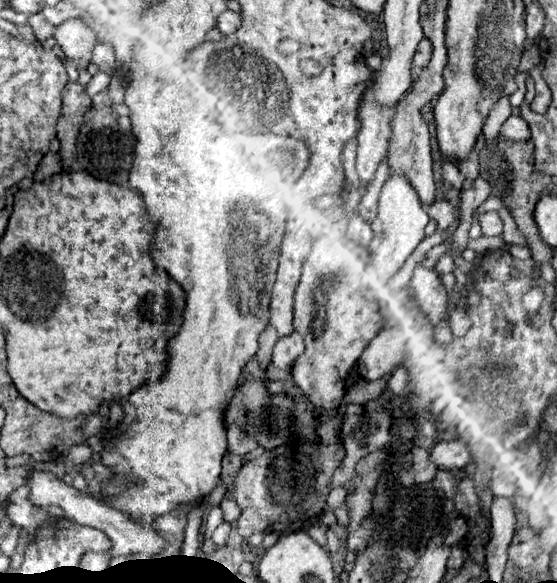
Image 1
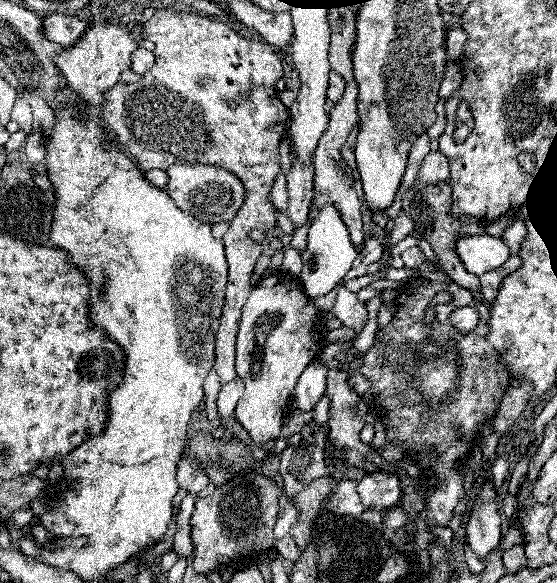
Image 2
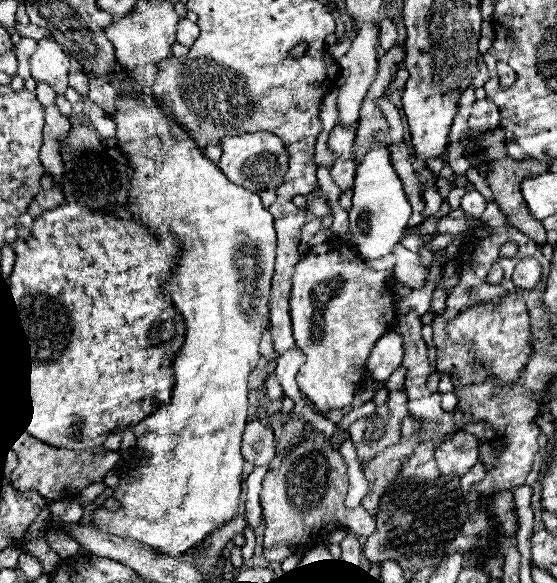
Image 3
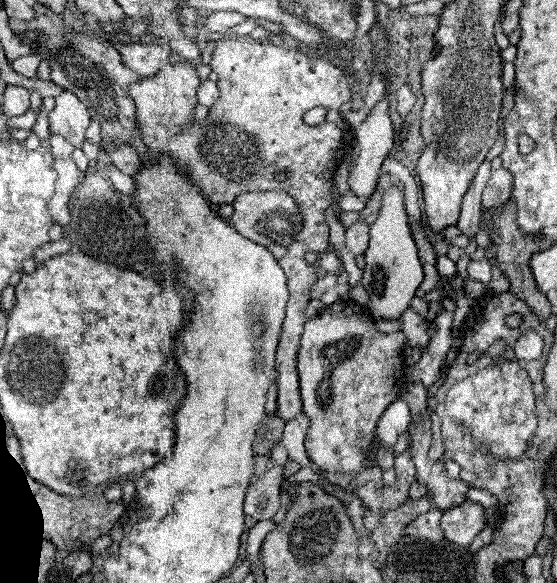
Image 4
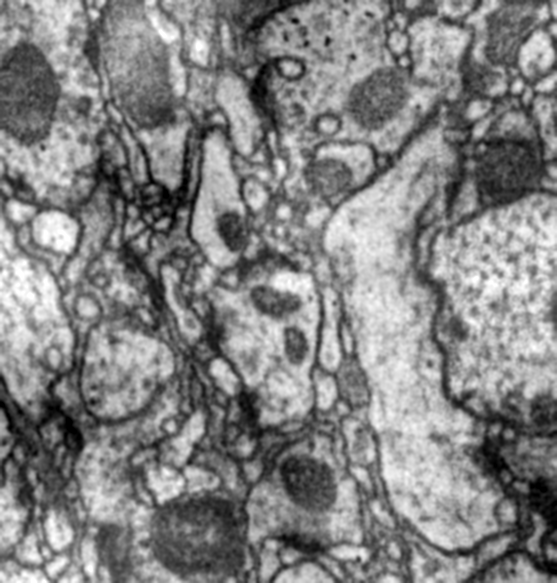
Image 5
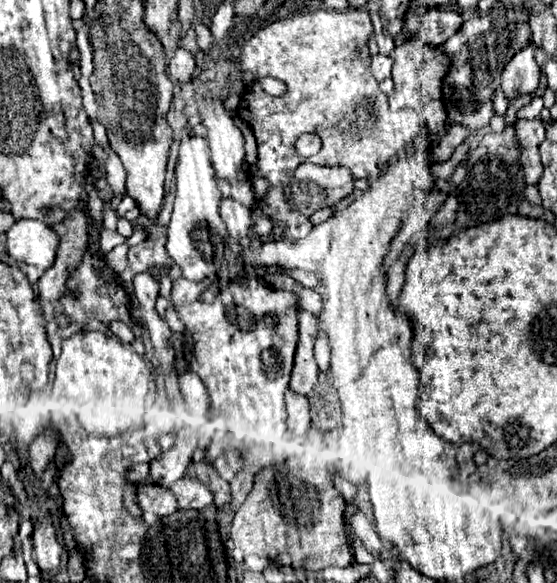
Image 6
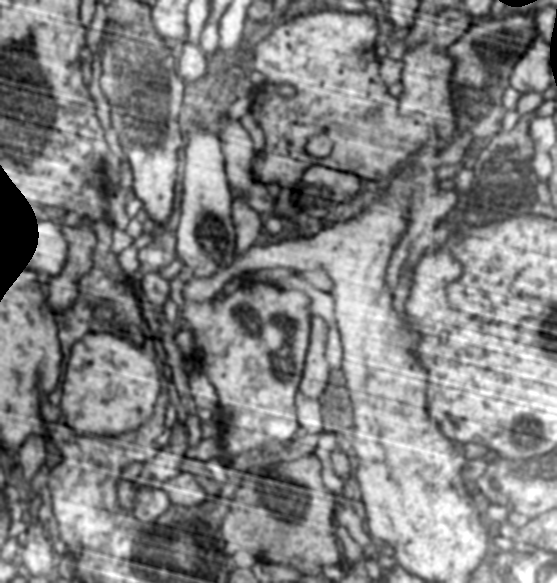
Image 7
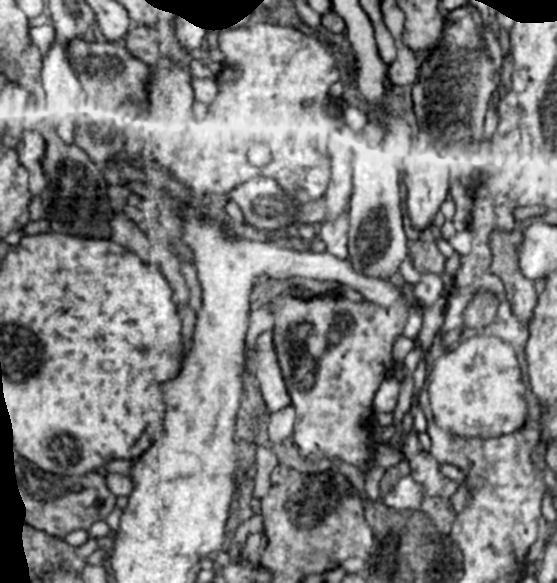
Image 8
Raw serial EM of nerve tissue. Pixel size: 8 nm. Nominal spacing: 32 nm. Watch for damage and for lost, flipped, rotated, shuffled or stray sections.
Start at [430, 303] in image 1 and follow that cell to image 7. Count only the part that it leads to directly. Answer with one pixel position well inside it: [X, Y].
[411, 479]

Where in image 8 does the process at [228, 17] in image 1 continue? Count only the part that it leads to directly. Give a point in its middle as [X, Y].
[205, 90]

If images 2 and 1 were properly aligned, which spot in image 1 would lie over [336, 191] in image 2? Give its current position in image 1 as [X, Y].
[409, 149]

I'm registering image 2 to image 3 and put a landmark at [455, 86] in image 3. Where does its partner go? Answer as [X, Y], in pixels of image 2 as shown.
[408, 140]

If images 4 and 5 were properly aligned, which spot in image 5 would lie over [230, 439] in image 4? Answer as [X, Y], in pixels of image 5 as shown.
[389, 386]

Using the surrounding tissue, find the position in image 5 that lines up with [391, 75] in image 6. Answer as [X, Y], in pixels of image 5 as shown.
[409, 53]

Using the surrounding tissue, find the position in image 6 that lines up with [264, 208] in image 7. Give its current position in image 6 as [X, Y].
[254, 206]

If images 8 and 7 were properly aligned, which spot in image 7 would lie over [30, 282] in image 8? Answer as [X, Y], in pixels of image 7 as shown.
[554, 262]

